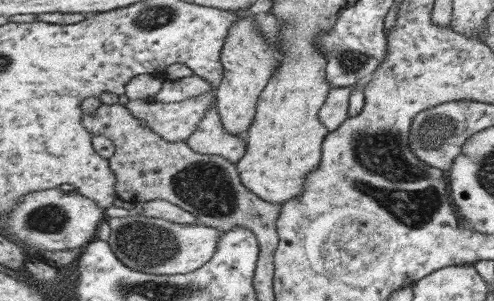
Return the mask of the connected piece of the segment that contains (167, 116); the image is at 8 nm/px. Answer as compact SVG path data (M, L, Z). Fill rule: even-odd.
M210 91L202 94L202 96L178 102L160 103L154 102L153 99L128 100L124 107L132 116L144 122L154 133L159 134L161 138L169 142L184 143L196 124L199 123L200 118L203 118L203 113L210 107L215 107L216 98L214 98L214 94L215 91Z

